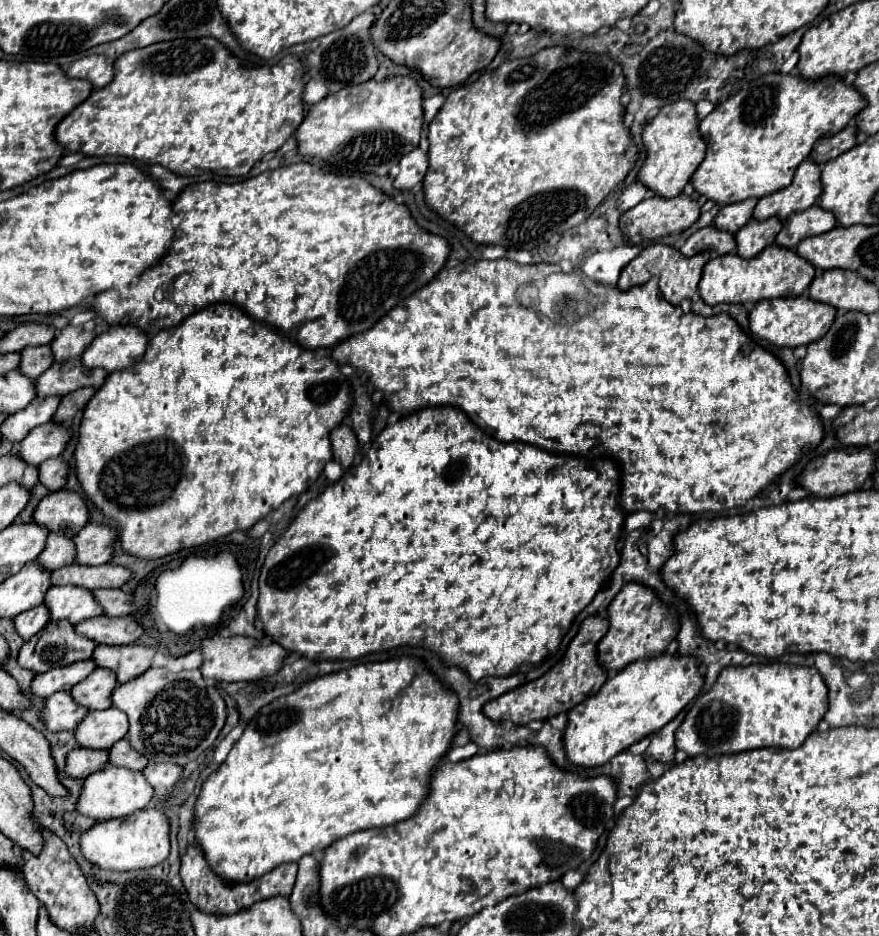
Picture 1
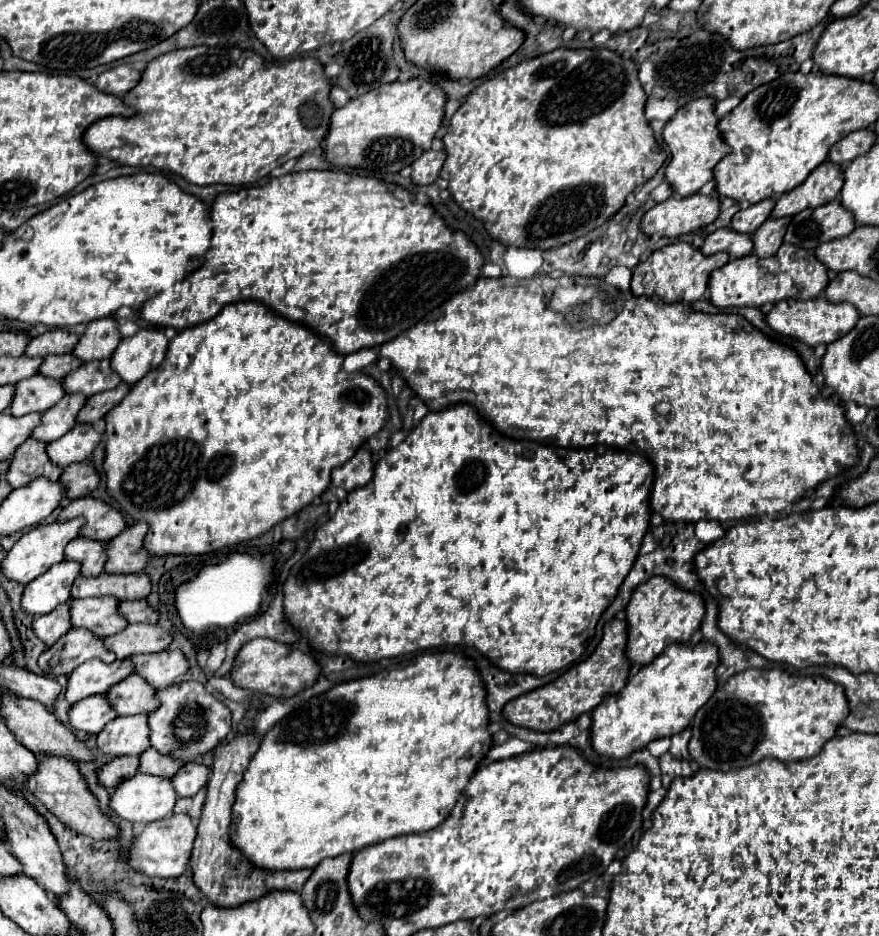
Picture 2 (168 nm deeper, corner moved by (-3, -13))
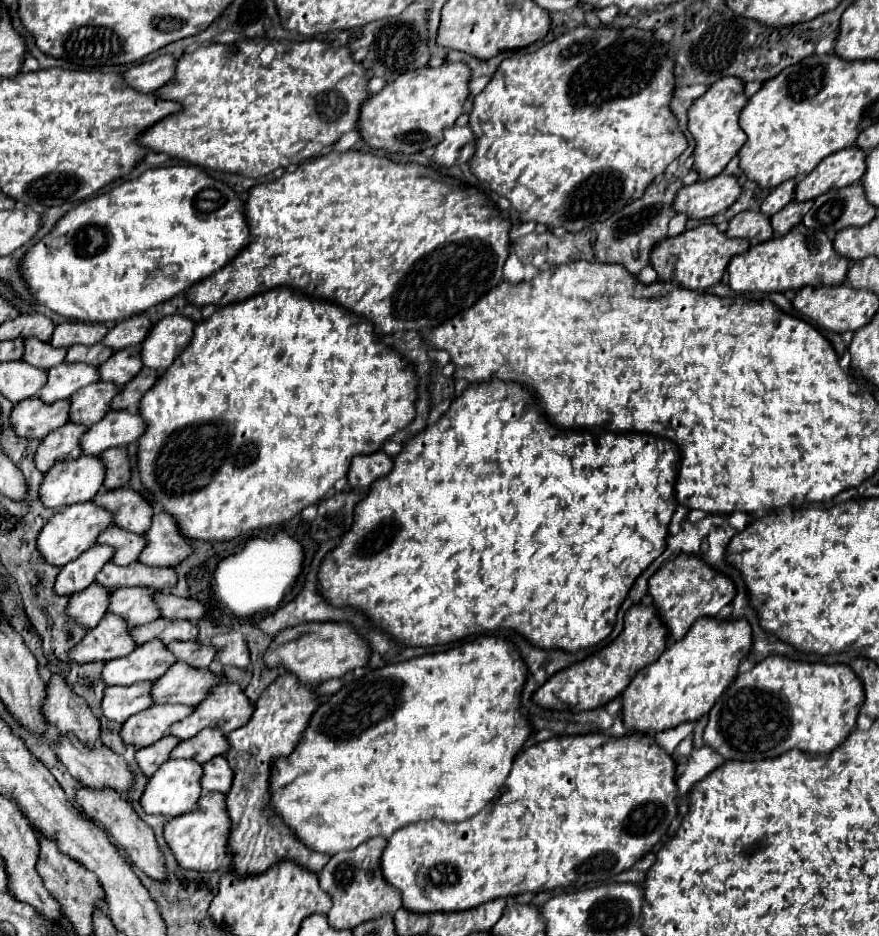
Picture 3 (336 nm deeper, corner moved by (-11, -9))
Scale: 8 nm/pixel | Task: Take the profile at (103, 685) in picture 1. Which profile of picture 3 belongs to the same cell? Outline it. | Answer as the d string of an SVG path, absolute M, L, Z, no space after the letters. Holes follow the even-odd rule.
M175 662L151 684L151 698L155 704L195 706L215 684L219 684L217 674L209 668L197 670L183 662Z

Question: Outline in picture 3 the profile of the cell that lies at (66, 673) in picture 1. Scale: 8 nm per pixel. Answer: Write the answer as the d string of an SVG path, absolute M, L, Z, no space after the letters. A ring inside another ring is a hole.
M159 640L137 646L129 656L107 660L101 672L105 686L129 686L141 680L157 680L175 662L173 654Z

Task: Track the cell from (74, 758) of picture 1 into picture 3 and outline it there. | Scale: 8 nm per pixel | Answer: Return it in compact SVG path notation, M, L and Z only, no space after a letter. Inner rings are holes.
M163 736L159 742L147 746L147 748L141 748L137 750L135 754L135 760L137 760L137 766L139 770L145 774L145 776L153 776L153 772L165 762L169 760L169 752L175 748L179 740L175 736Z

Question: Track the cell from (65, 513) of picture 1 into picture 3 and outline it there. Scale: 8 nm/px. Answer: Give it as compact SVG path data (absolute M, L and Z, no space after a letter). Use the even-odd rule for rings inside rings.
M117 488L109 492L97 492L93 502L113 514L113 524L135 534L143 534L151 524L151 504L131 488Z

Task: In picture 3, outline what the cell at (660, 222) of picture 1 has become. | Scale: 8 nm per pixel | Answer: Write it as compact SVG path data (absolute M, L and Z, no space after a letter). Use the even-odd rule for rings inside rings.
M719 174L717 178L697 180L695 184L681 188L673 200L673 210L685 214L689 220L703 220L725 212L739 194L741 186L737 176Z

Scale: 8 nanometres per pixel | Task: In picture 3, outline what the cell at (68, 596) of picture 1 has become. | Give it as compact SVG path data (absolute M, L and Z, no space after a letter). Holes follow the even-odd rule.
M117 588L117 590L111 590L107 612L121 616L131 628L159 618L157 606L153 604L153 590L151 588Z

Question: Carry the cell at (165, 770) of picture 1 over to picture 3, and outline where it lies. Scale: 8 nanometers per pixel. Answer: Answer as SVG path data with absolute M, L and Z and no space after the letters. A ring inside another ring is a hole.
M217 756L203 764L201 788L205 792L223 792L225 794L231 788L231 780L233 780L233 770L229 768L229 764L223 756Z

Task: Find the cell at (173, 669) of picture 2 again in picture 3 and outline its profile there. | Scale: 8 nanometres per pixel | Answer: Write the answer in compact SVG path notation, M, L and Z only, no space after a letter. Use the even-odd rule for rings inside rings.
M171 642L167 646L179 662L185 662L195 668L207 668L215 658L215 648L211 644L199 642Z

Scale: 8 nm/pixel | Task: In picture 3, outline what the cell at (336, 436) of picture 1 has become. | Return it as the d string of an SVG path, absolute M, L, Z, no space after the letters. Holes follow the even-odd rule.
M377 450L373 454L361 454L351 460L347 480L351 486L367 490L373 480L387 476L391 468L393 468L393 458L387 456L383 450Z

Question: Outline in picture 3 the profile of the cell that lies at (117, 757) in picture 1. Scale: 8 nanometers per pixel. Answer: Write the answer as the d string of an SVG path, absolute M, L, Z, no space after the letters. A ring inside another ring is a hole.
M205 728L197 736L179 742L177 748L173 748L171 758L191 758L203 764L213 756L221 756L225 750L227 750L227 740L223 732L217 732L217 728Z

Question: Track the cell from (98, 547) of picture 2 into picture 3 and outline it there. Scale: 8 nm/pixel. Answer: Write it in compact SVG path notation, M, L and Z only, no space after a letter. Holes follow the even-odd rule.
M109 526L105 532L99 534L97 544L109 544L115 554L113 554L113 564L121 564L127 566L131 562L137 560L139 552L145 548L145 538L133 532L127 532L123 528L117 526Z

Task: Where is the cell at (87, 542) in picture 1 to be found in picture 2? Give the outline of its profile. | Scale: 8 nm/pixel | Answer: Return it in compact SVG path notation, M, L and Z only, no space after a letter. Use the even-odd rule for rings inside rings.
M137 522L125 532L109 540L109 560L105 572L111 574L133 574L143 572L149 562L149 552L143 548L147 534L147 522Z

